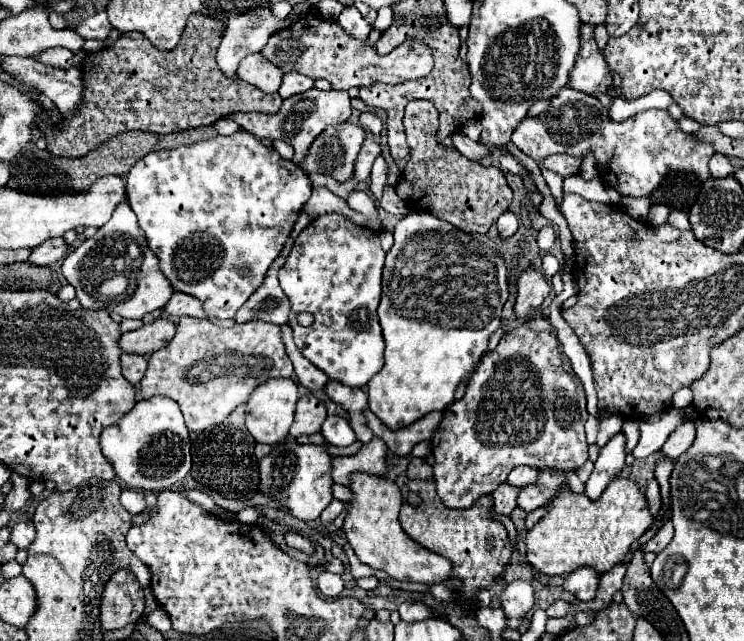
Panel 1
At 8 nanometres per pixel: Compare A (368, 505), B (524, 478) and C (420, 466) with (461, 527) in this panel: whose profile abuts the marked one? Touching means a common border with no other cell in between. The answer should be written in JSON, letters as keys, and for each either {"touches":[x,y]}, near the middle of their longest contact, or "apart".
{"A":{"touches":[421,544]},"B":"apart","C":{"touches":[421,479]}}

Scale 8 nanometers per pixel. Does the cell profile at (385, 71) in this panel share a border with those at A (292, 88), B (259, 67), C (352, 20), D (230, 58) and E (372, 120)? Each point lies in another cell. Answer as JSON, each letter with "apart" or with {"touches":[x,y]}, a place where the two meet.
{"A":{"touches":[301,73]},"B":{"touches":[272,62]},"C":{"touches":[348,34]},"D":{"touches":[269,36]},"E":"apart"}

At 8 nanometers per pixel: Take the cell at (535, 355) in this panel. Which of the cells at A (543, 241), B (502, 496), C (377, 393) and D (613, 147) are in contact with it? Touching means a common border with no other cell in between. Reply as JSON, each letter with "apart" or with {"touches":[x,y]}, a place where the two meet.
{"A":"apart","B":{"touches":[497,486]},"C":{"touches":[476,365]},"D":"apart"}

